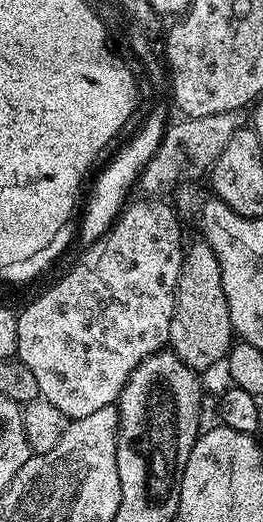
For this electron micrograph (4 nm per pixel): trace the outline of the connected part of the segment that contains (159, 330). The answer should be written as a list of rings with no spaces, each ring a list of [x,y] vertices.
[[[161,199],[141,200],[145,201],[137,201],[134,205],[132,203],[126,204],[121,210],[120,216],[113,222],[108,231],[93,245],[86,245],[80,250],[78,261],[70,268],[69,276],[62,277],[61,285],[53,289],[52,293],[48,293],[41,298],[37,305],[32,304],[31,307],[27,307],[17,317],[16,360],[22,361],[34,373],[35,380],[39,382],[41,396],[45,398],[47,403],[55,403],[55,407],[59,407],[59,411],[67,419],[78,421],[87,415],[92,415],[95,411],[101,410],[102,407],[116,405],[127,379],[131,379],[131,371],[135,371],[135,367],[139,367],[139,363],[143,363],[143,359],[147,359],[151,354],[162,352],[169,340],[173,304],[177,298],[177,280],[181,274],[183,260],[183,244],[181,245],[182,222],[179,220],[172,204],[164,205]]]

